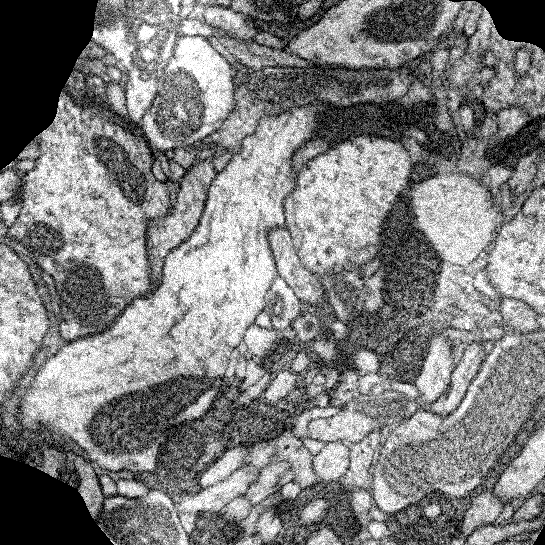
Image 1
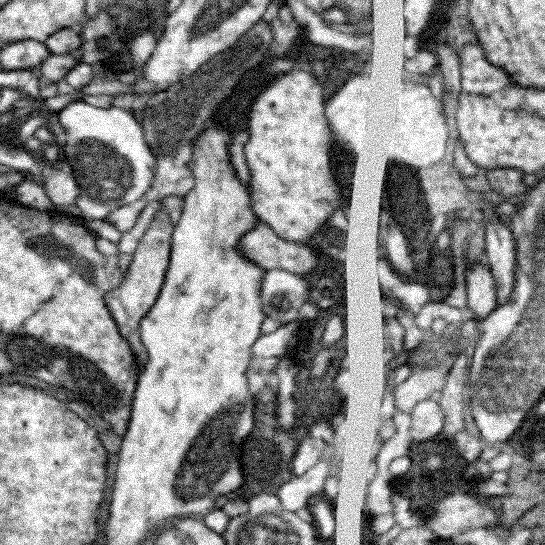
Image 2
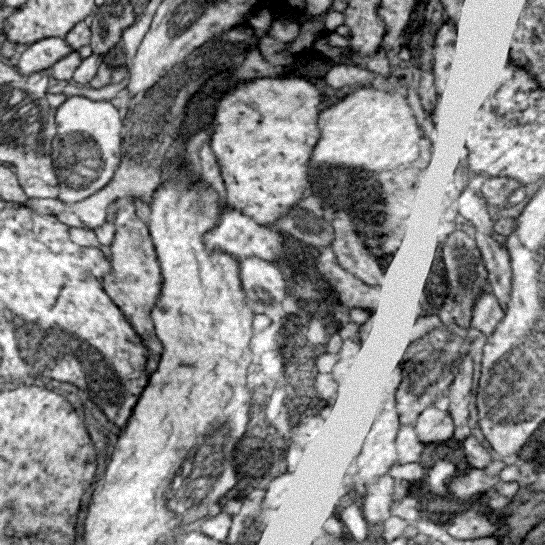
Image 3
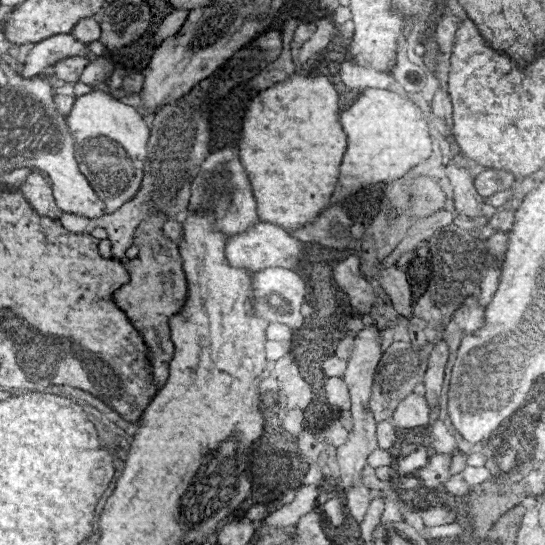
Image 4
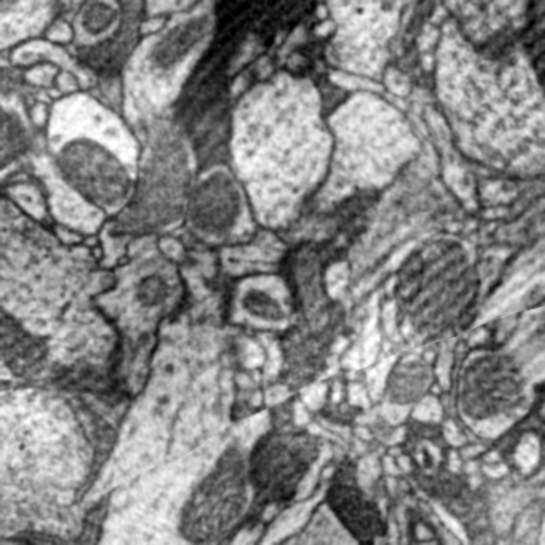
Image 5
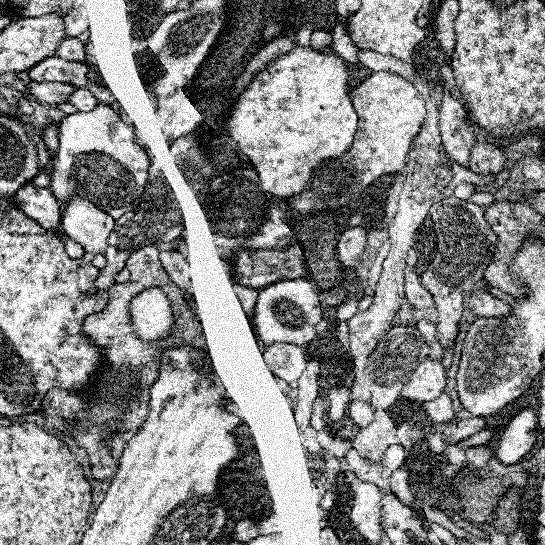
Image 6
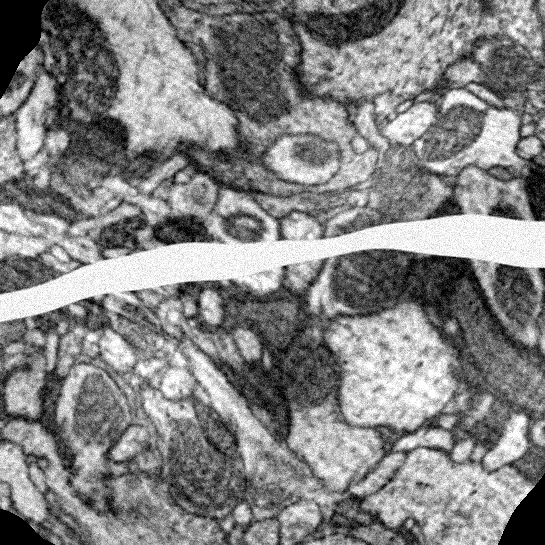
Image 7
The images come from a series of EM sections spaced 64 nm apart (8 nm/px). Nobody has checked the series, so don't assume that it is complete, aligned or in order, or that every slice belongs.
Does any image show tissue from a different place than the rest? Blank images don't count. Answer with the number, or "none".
none

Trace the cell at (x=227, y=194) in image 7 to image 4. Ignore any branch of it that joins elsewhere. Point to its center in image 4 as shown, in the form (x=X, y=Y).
(x=279, y=295)

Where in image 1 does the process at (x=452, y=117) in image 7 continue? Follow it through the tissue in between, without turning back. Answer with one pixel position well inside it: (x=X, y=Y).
(x=196, y=92)

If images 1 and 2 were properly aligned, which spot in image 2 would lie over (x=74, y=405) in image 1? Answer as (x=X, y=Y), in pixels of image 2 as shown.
(x=160, y=481)

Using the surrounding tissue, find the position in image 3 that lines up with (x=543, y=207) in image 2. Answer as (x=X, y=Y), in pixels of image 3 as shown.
(x=538, y=223)

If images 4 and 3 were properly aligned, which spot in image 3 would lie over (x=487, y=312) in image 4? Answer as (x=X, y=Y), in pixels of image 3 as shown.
(x=505, y=320)

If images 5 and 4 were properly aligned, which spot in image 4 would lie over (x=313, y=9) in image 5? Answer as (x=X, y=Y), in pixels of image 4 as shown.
(x=330, y=10)

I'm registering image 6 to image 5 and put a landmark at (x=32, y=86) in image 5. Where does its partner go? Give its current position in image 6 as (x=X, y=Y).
(x=51, y=102)

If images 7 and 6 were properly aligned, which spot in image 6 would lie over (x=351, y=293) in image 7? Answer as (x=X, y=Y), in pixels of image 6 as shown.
(x=260, y=218)

